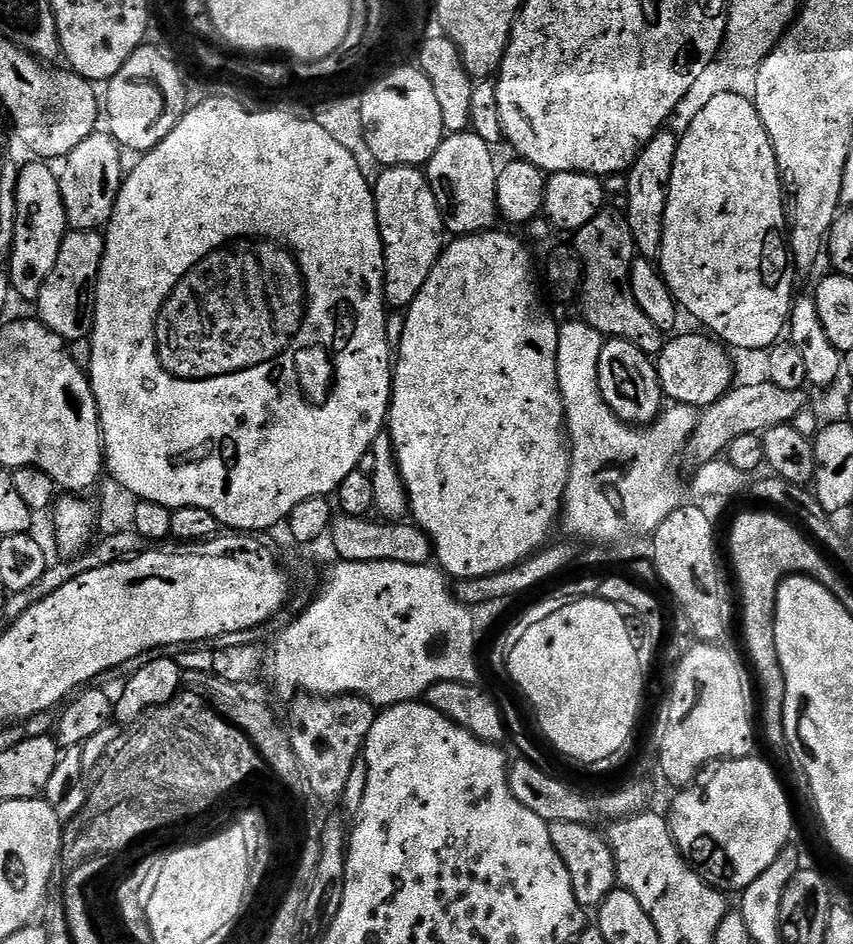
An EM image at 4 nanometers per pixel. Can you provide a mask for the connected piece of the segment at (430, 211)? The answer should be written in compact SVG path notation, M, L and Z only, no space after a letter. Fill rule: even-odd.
M385 167L381 172L384 173L374 180L374 191L376 217L384 243L384 299L393 309L404 310L418 298L446 247L446 216L431 179L425 173L423 176L419 167Z

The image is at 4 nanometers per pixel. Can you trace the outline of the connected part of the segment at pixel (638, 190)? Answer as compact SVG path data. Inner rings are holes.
M662 130L643 149L628 172L628 208L626 215L634 234L637 253L643 259L660 257L662 234L665 228L665 210L668 201L670 178L673 177L674 158L677 157L679 137L669 130Z

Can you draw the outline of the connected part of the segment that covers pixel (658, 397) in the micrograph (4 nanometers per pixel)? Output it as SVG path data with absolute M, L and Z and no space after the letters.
M609 339L598 362L598 382L602 390L602 398L606 398L610 410L614 410L616 417L625 424L647 426L660 419L666 397L656 373L653 357L638 350L638 346L625 340Z

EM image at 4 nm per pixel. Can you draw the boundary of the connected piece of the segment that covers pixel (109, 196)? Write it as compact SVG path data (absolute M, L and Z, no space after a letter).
M97 130L63 161L64 172L59 173L60 189L71 231L94 232L103 229L112 221L126 175L124 160L120 155L122 149L119 142L107 131Z

